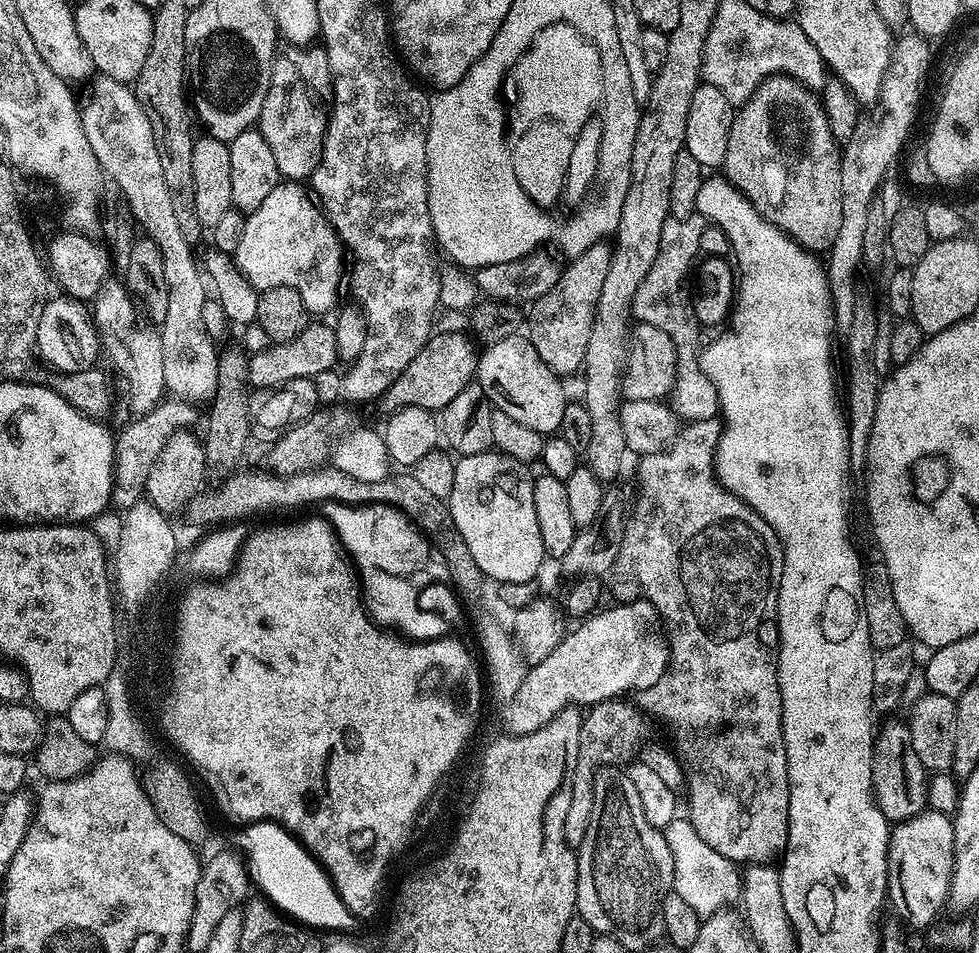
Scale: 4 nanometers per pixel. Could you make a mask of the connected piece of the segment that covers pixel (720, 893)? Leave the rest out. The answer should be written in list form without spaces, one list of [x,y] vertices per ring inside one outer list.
[[[677,818],[662,831],[666,846],[670,846],[670,854],[674,854],[672,891],[675,896],[683,898],[701,918],[739,901],[741,869],[730,858],[722,858],[722,854],[718,854],[714,846],[708,845],[698,834],[698,830],[694,830],[691,820]]]

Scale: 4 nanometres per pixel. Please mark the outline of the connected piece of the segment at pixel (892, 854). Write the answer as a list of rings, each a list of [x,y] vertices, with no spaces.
[[[925,810],[914,818],[899,821],[888,838],[888,900],[912,928],[927,930],[949,903],[948,891],[954,870],[954,826],[952,817]]]

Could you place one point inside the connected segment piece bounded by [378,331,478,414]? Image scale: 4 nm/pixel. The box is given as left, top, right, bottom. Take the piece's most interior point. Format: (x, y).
(447, 363)

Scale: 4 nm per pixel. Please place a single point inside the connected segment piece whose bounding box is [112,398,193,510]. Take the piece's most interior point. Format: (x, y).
(137, 448)

